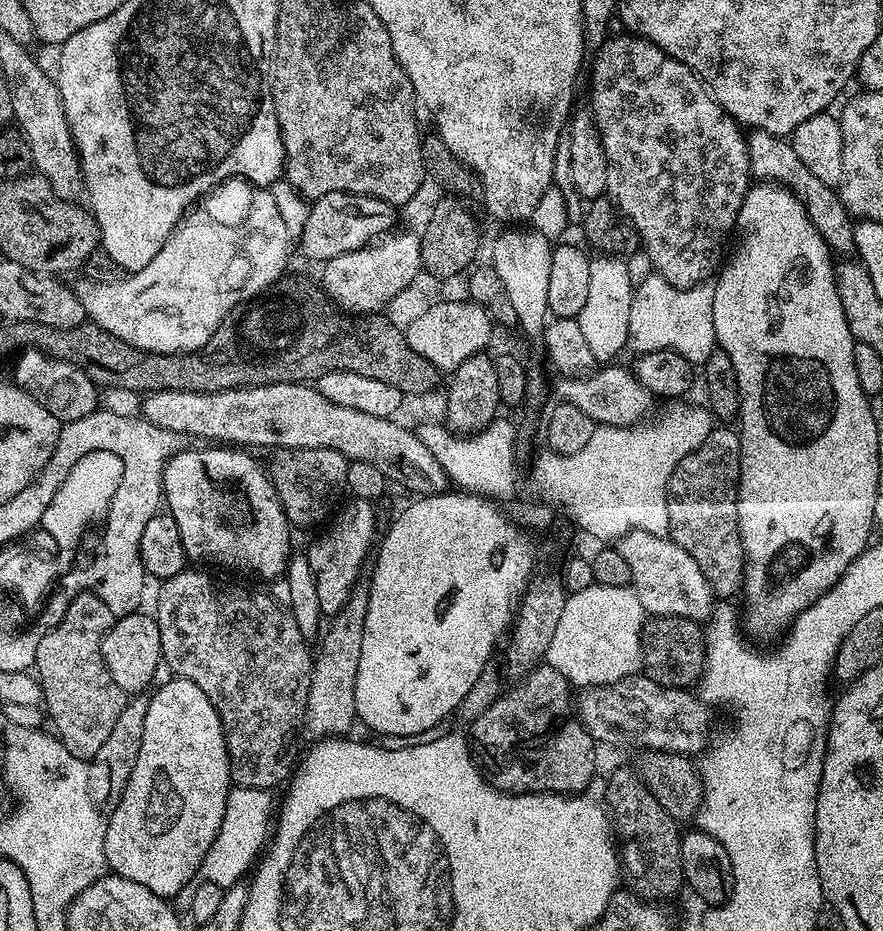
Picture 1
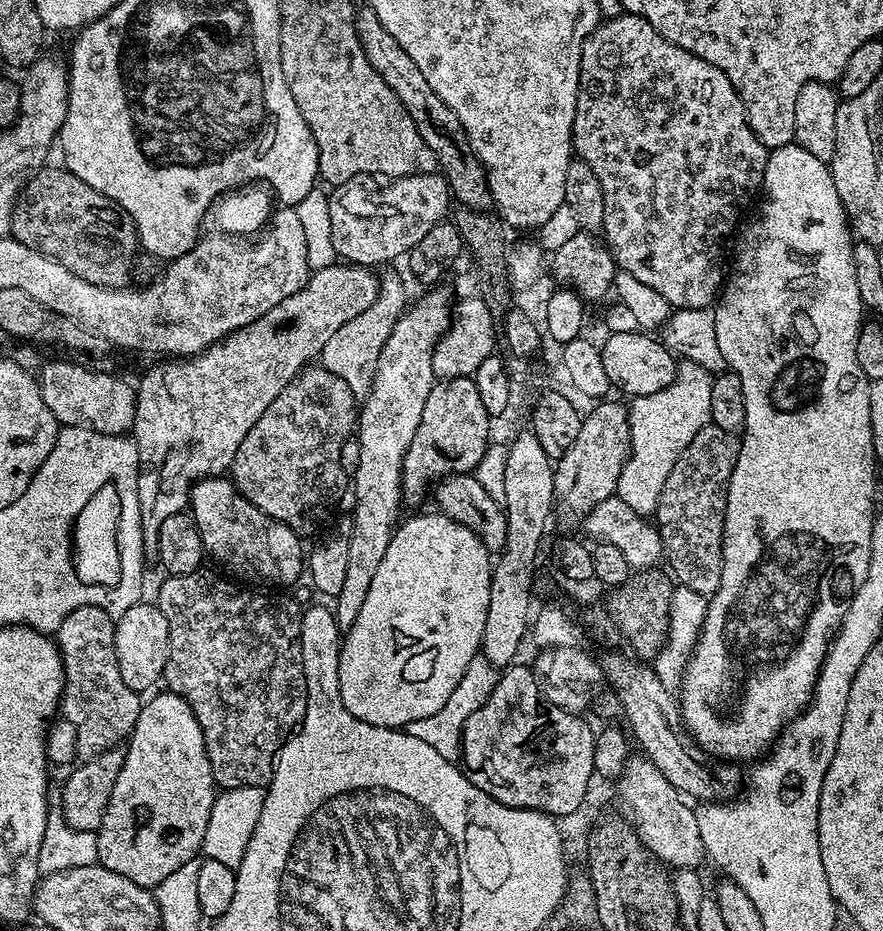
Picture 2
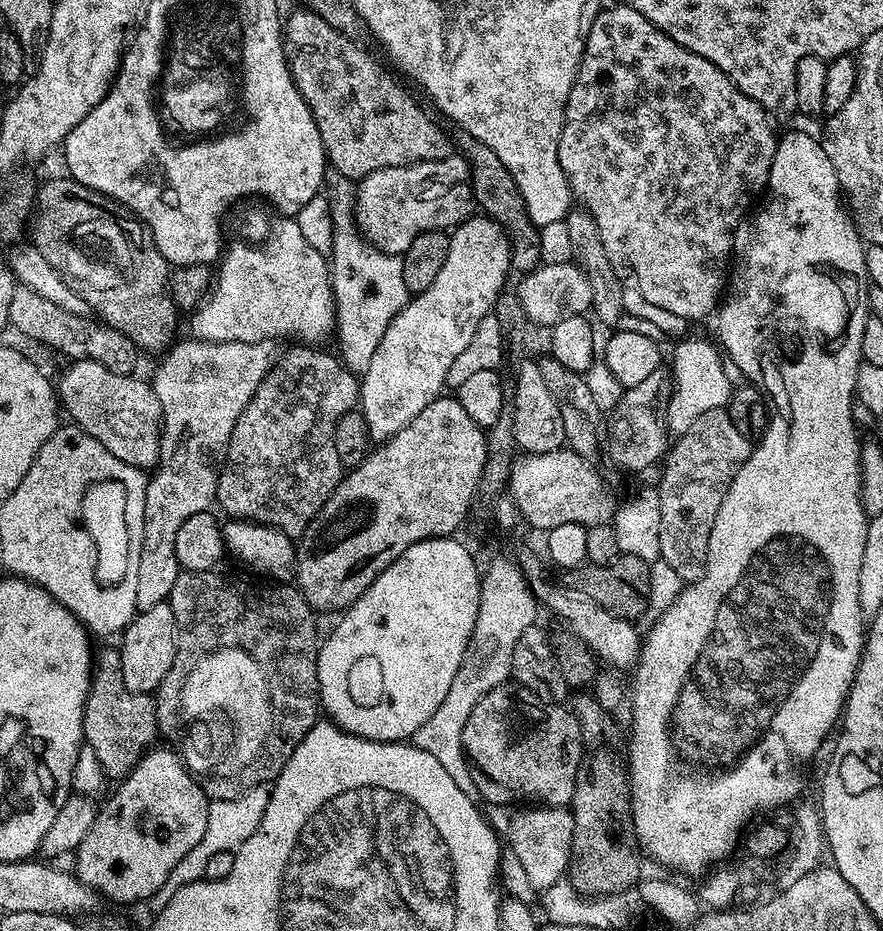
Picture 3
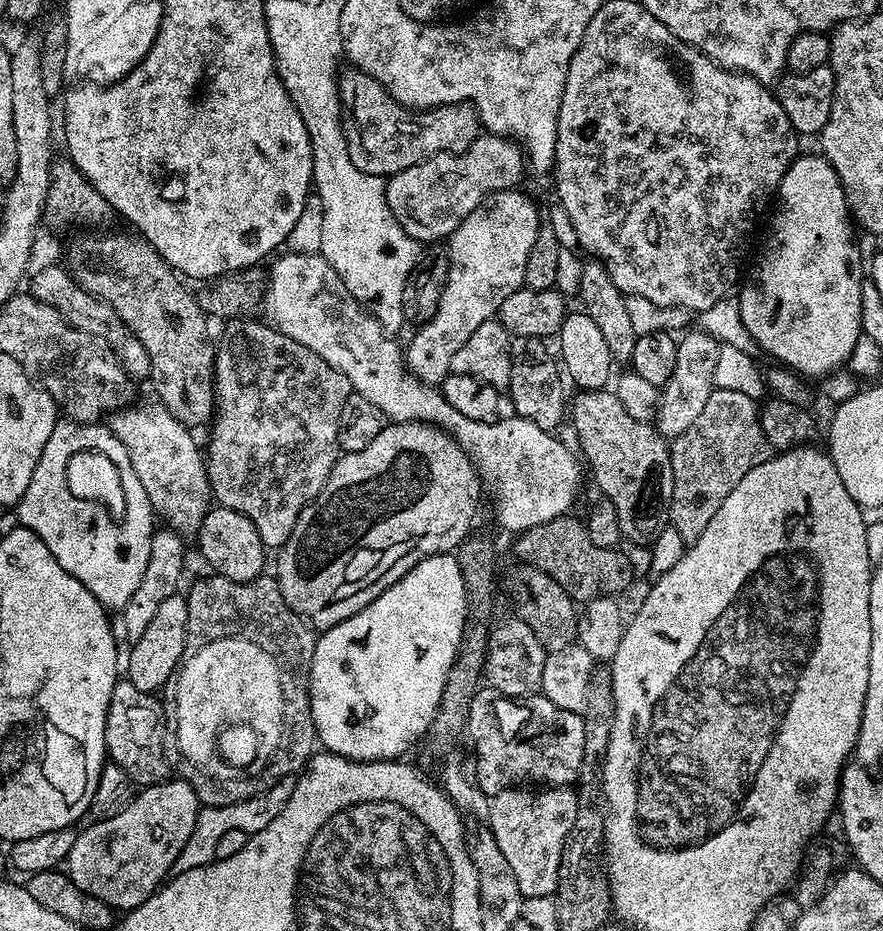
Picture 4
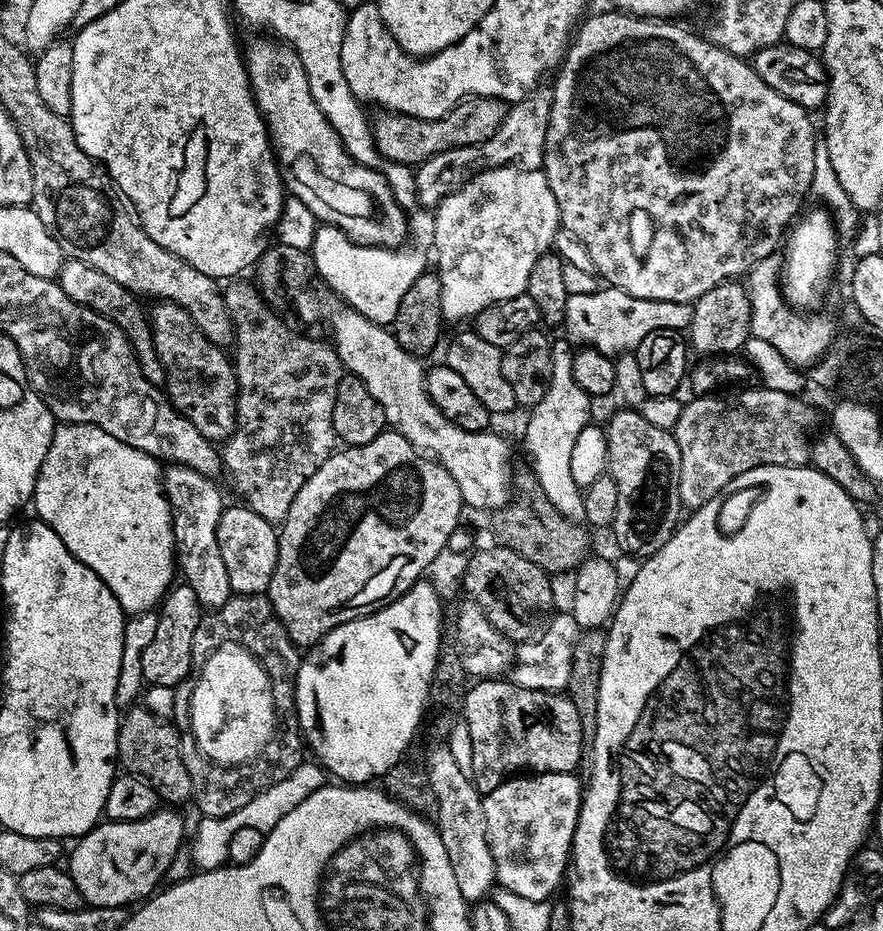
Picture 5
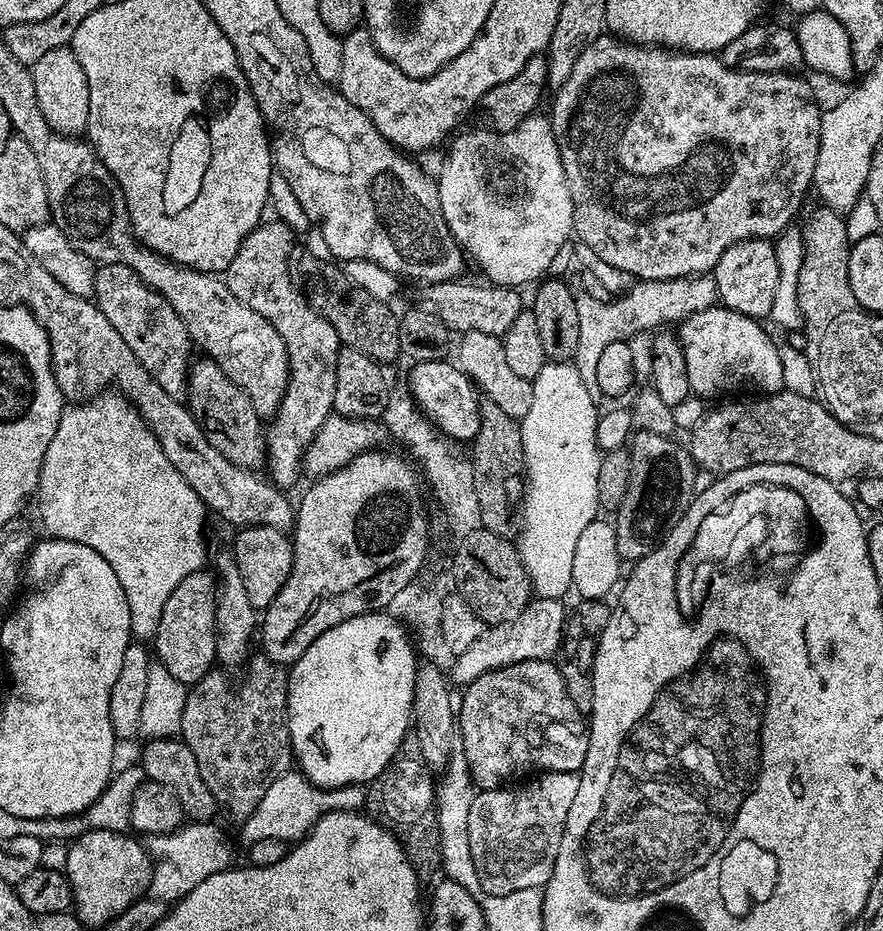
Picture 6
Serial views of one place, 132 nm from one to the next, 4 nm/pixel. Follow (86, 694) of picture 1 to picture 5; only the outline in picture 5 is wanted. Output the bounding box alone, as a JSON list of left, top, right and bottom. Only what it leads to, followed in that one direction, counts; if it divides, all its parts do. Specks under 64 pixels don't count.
[116,706,192,806]

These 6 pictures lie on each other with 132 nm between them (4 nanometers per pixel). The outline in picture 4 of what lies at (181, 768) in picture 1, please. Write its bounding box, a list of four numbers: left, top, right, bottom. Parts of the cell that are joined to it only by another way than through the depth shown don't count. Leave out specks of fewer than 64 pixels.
[66,778,201,910]

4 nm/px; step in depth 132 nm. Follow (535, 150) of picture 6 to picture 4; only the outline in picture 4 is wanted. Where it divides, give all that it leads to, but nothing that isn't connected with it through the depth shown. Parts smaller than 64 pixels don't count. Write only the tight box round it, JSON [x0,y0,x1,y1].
[402,190,542,385]

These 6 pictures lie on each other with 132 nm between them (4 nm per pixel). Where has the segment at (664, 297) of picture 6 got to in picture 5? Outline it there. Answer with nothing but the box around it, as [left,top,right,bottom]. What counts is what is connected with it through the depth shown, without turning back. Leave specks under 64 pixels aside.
[562,286,692,357]

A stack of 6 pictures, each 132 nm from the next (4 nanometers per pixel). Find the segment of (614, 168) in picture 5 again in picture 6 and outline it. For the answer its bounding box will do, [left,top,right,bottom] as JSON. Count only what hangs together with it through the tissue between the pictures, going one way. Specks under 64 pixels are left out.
[550,34,821,281]

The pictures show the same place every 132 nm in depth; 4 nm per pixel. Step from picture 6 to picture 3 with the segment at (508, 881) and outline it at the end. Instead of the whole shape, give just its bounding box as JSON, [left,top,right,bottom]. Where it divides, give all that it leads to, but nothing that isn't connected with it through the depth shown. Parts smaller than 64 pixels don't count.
[506,806,574,890]

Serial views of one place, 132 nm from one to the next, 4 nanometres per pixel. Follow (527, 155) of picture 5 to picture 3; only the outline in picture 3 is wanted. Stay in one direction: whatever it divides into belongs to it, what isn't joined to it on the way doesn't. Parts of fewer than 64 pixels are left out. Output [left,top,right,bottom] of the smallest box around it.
[356,154,473,256]

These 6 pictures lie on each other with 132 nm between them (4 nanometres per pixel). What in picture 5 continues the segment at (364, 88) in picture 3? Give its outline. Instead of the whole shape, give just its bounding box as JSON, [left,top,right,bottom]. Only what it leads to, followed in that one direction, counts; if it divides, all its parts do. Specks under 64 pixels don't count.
[370,96,509,166]

